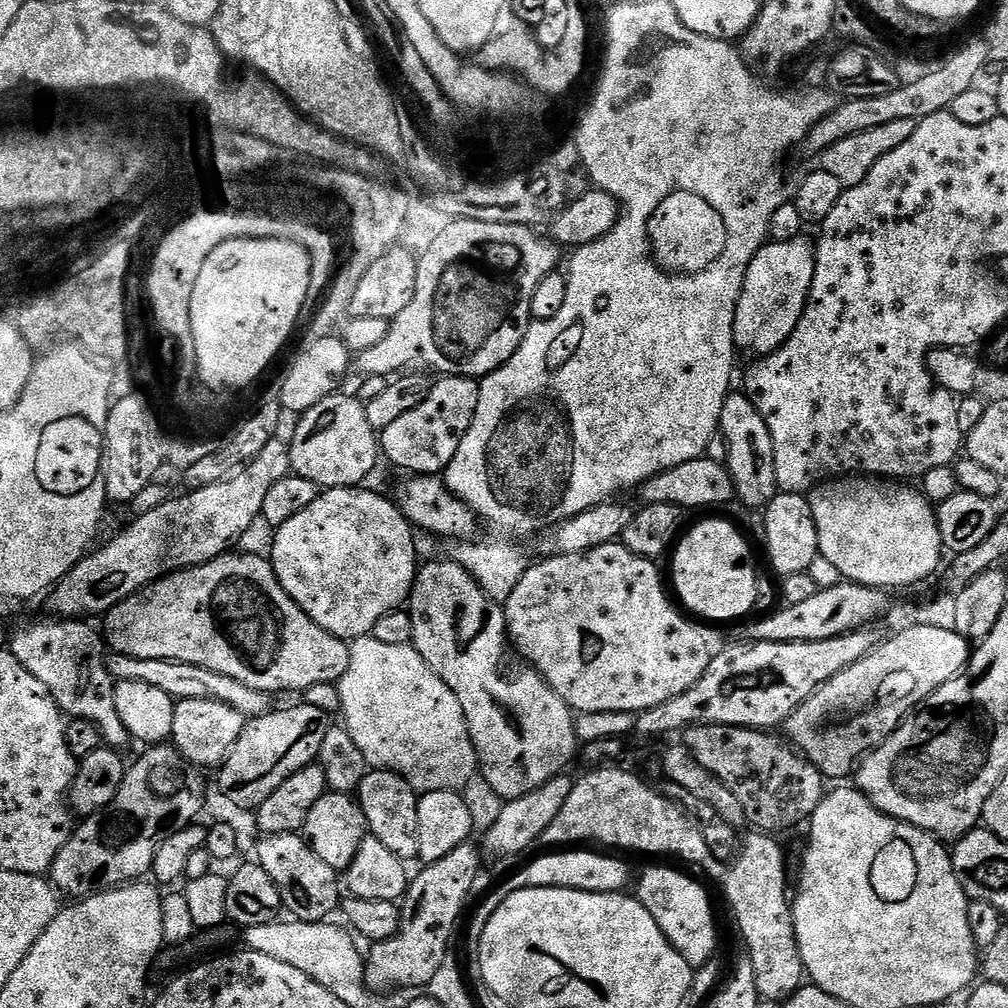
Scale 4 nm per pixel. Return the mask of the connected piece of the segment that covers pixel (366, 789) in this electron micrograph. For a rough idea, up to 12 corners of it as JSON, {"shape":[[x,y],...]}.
{"shape":[[369,771],[358,803],[370,835],[418,857],[418,794],[396,772]]}

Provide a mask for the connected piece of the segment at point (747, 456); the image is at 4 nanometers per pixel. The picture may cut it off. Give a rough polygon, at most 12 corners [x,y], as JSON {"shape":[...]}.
{"shape":[[743,391],[722,402],[718,432],[739,503],[778,494],[774,442]]}

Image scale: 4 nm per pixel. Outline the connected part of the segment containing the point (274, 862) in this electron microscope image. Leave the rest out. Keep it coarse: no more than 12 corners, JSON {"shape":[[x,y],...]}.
{"shape":[[261,835],[255,859],[293,917],[324,922],[338,873],[303,835]]}

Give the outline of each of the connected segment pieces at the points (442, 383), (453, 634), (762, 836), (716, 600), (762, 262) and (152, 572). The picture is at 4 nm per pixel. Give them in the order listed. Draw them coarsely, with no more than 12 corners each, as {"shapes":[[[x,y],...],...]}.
{"shapes":[[[441,375],[379,433],[404,474],[440,476],[474,422],[480,385]],[[459,562],[416,573],[411,645],[504,802],[561,775],[576,716]],[[749,831],[724,880],[764,1000],[805,983],[788,870]],[[704,520],[671,553],[693,617],[743,621],[756,604],[751,546]],[[816,250],[754,254],[734,314],[737,349],[769,356],[808,305]],[[274,438],[214,486],[142,513],[47,593],[92,618],[223,556],[291,472]]]}

